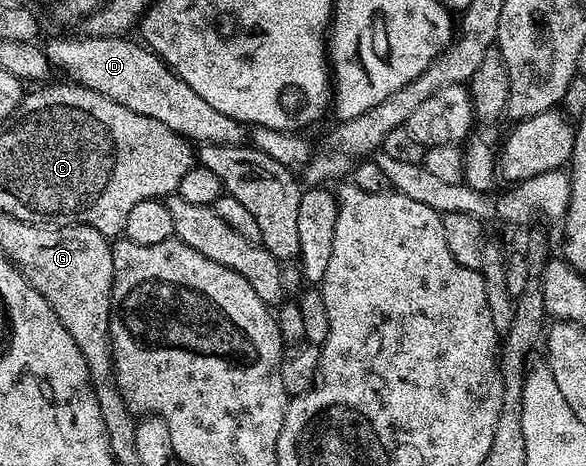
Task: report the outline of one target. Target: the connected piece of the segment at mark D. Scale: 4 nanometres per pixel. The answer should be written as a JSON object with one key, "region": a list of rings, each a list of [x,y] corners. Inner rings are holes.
{"region":[[[82,36],[77,38],[78,40],[50,40],[47,44],[44,44],[44,51],[46,53],[46,62],[51,69],[59,68],[63,72],[65,79],[71,84],[79,84],[85,88],[91,88],[96,90],[100,94],[104,94],[108,98],[112,98],[112,102],[120,102],[120,106],[128,106],[128,110],[136,110],[136,114],[144,114],[148,118],[156,118],[156,122],[164,122],[164,126],[168,126],[168,130],[172,130],[178,136],[182,136],[183,139],[189,142],[195,142],[199,144],[240,144],[247,139],[247,129],[239,123],[238,120],[228,118],[228,114],[220,114],[220,110],[215,110],[214,107],[208,106],[208,102],[204,102],[204,98],[200,98],[196,94],[196,90],[192,90],[192,86],[188,86],[188,82],[184,82],[179,76],[170,71],[167,68],[166,63],[160,59],[154,52],[150,51],[149,48],[143,46],[141,43],[135,42],[133,44],[130,38],[123,38],[121,36],[114,37],[90,37]]]}

